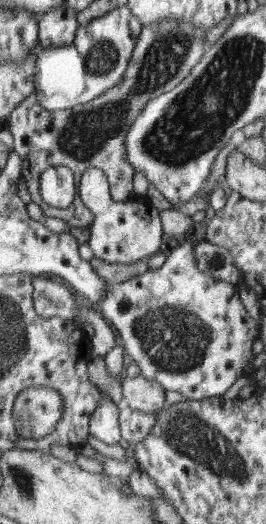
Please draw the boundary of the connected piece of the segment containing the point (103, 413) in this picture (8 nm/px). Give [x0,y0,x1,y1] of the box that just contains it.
[89,395,121,445]

